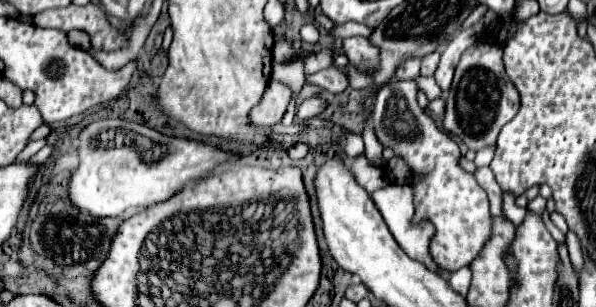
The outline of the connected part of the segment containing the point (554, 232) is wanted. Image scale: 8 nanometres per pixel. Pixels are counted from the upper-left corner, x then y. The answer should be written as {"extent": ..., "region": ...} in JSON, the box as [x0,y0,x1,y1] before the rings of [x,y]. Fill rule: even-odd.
{"extent":[542,210,566,244],"region":[[[546,210],[544,211],[542,217],[547,229],[549,229],[549,232],[551,233],[552,237],[557,241],[557,243],[565,244],[566,236],[551,222],[550,216]]]}

